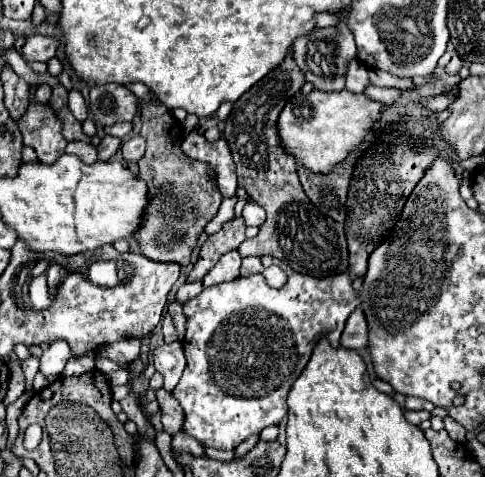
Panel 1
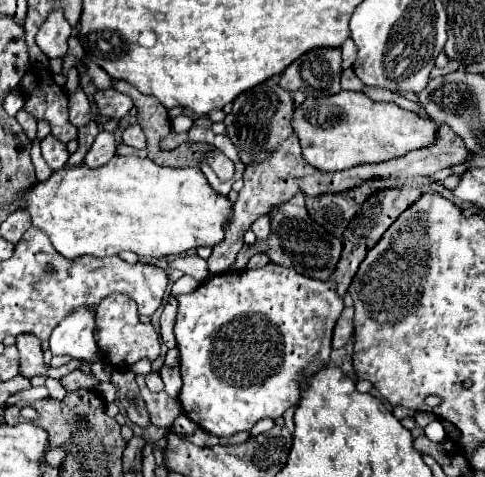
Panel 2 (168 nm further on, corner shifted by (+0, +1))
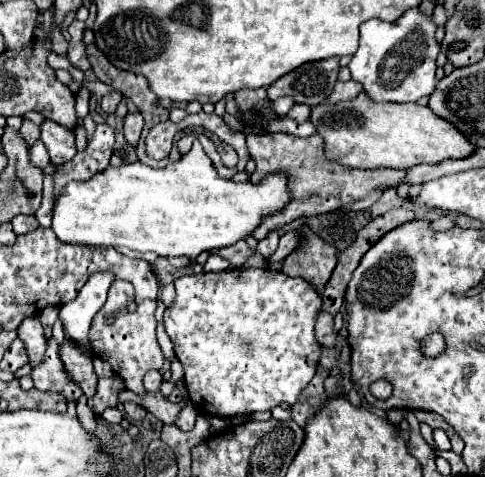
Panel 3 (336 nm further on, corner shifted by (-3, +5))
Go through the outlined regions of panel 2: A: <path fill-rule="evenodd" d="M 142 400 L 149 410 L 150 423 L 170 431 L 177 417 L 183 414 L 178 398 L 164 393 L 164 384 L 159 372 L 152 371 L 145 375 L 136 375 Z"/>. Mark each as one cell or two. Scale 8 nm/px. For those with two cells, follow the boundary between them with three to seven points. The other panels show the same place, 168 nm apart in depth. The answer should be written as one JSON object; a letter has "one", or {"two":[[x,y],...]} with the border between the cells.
{"A":{"two":[[146,376],[144,378],[145,384],[152,391],[163,393]]}}

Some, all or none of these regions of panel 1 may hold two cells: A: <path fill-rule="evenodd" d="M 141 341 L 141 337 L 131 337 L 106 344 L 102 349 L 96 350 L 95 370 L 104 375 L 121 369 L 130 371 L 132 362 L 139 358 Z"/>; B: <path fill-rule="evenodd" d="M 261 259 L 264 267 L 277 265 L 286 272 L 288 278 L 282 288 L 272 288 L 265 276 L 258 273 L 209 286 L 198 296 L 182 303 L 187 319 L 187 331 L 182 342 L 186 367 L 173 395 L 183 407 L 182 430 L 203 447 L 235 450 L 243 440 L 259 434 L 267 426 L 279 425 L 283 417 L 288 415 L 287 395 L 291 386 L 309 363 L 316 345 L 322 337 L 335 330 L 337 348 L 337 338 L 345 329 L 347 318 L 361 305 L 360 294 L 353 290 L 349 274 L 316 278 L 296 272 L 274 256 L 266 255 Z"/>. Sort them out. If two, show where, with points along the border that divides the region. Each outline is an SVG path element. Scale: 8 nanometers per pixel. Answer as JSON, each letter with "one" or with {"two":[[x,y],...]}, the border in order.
{"A":{"two":[[97,358],[103,356],[119,364],[129,365]]},"B":"one"}

